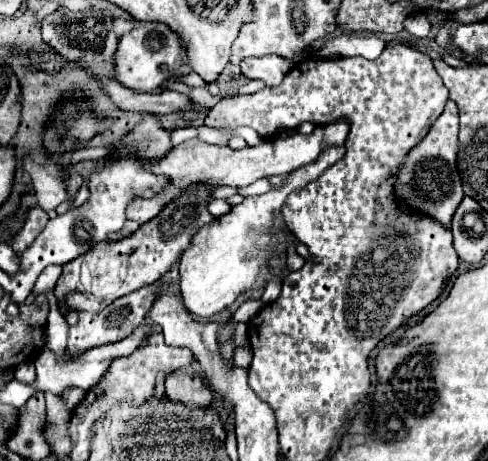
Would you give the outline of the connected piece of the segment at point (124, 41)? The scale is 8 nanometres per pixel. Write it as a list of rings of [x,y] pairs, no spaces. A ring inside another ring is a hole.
[[[143,22],[119,38],[117,52],[113,56],[115,80],[125,88],[137,92],[151,92],[157,90],[165,80],[169,80],[175,70],[179,70],[183,58],[185,58],[185,50],[179,38],[165,24]]]

